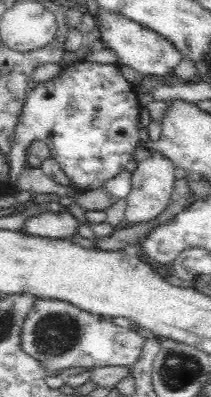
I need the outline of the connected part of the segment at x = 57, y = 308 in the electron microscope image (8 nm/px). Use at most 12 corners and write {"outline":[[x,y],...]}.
{"outline":[[39,298],[19,347],[48,375],[129,367],[145,340],[58,299]]}

